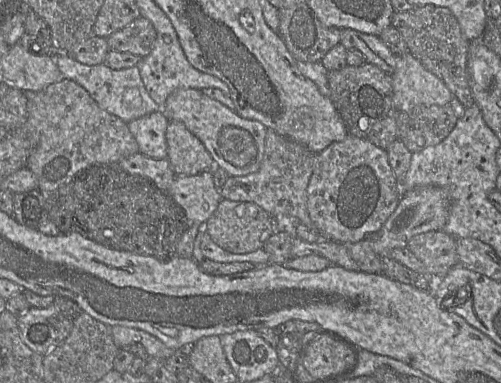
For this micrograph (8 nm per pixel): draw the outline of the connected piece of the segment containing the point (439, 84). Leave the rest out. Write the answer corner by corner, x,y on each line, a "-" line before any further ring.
410,52
397,56
391,79
394,112
406,112
420,105
443,106
453,98
444,82
426,70

